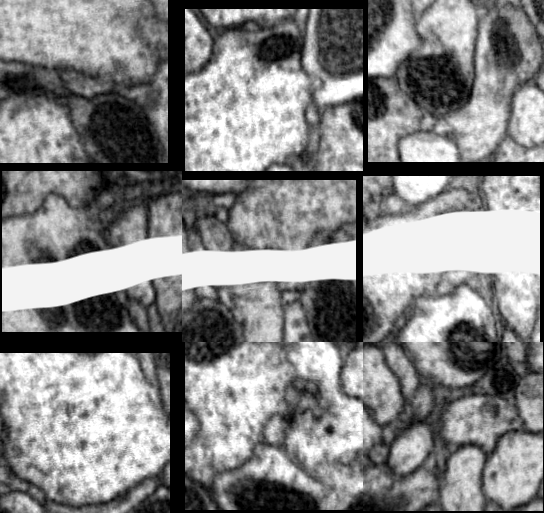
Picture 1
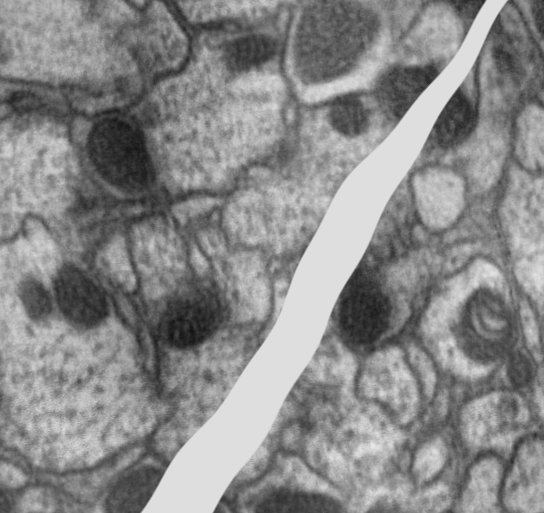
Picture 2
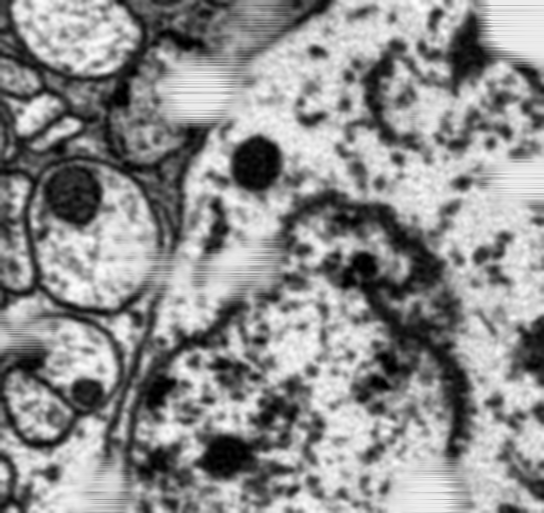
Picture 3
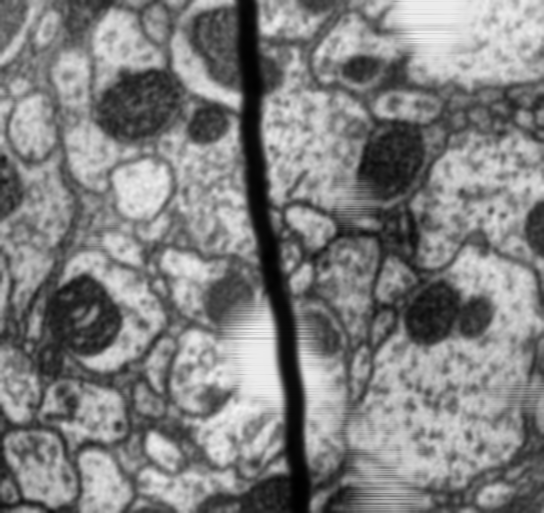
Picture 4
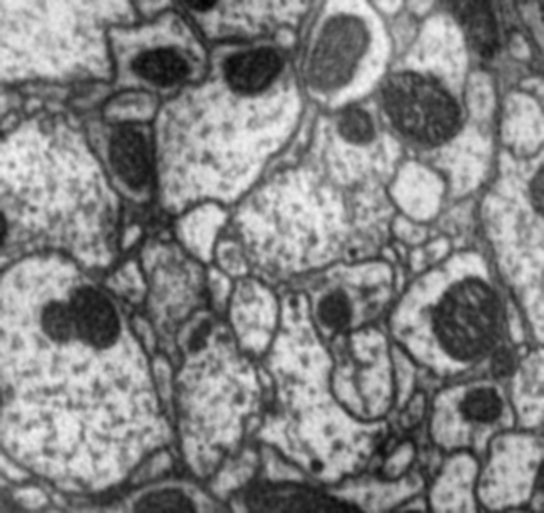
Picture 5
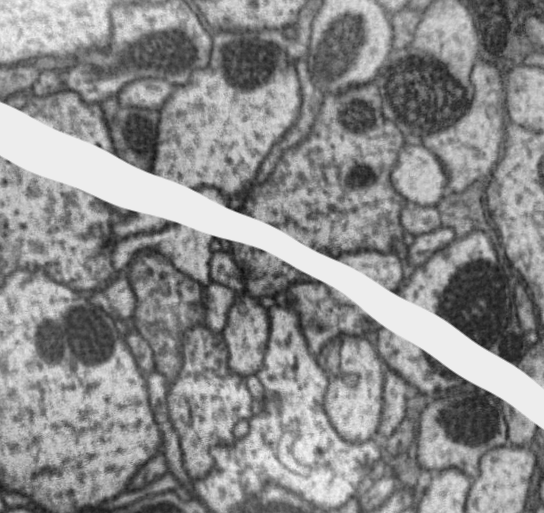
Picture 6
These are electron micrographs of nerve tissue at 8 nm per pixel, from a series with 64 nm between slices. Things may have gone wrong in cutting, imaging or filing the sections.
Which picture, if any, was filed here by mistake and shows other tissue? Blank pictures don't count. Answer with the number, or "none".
3

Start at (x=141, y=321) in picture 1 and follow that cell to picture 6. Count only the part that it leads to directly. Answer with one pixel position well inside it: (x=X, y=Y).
(x=141, y=351)

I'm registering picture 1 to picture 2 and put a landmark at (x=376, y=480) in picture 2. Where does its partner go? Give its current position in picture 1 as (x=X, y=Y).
(x=357, y=475)

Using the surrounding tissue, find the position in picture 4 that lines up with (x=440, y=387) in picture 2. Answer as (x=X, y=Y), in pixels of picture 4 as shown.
(x=140, y=373)

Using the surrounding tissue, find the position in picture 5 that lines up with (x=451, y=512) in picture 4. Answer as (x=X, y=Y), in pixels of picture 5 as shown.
(x=73, y=510)

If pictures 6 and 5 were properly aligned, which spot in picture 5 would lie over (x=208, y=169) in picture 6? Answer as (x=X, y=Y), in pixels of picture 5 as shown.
(x=200, y=184)

